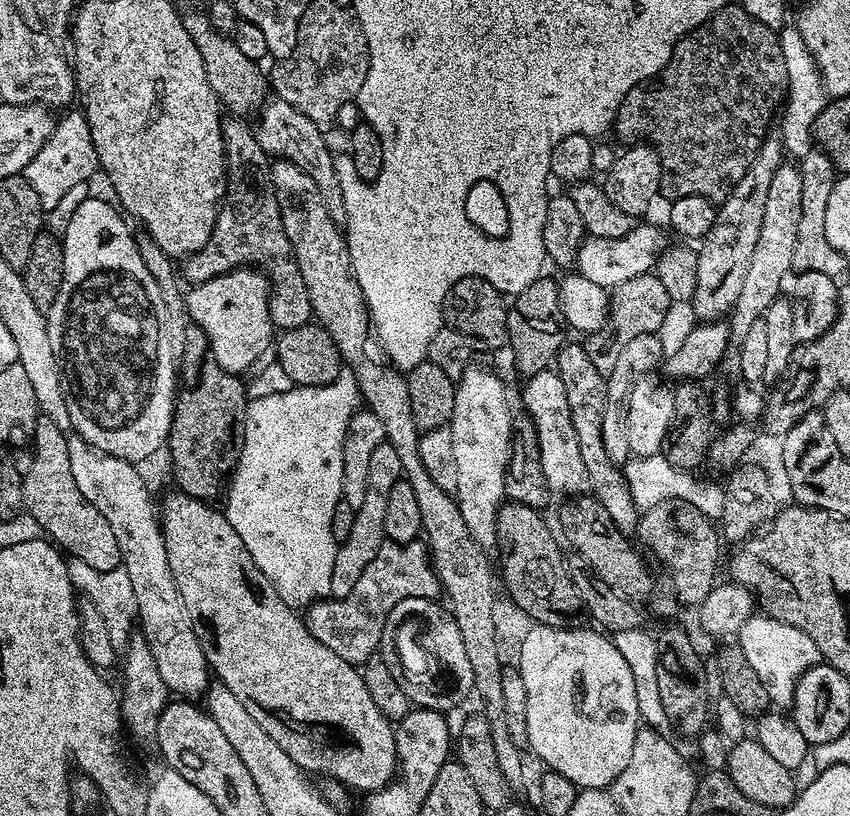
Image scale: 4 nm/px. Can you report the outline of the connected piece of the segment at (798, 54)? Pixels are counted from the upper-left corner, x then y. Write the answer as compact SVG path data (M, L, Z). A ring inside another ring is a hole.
M786 26L779 31L780 45L783 50L783 57L786 58L786 66L791 72L791 84L786 94L786 103L784 106L784 120L780 137L784 143L785 151L796 160L804 159L806 154L814 150L814 137L812 126L828 104L829 96L825 90L824 83L820 78L820 72L817 70L813 56L809 52L802 38L799 27Z

